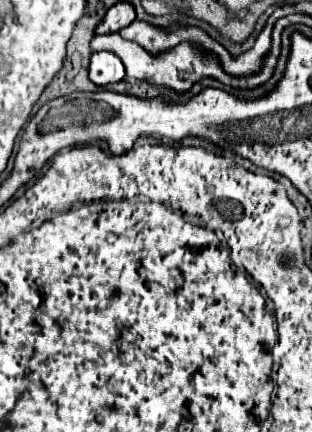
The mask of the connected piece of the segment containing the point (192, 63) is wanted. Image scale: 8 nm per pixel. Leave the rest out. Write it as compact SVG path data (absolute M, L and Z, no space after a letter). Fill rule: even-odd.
M102 34L102 36L94 36L90 40L90 50L92 52L100 52L100 50L106 50L106 52L112 52L116 54L124 66L126 66L126 76L130 78L136 78L136 80L144 80L148 84L154 84L154 86L160 86L160 88L170 88L174 90L176 94L186 94L196 82L200 82L202 78L214 78L226 86L232 86L232 88L240 88L240 90L252 90L252 88L258 88L262 84L266 84L270 80L270 54L268 58L264 60L264 68L260 74L256 76L250 76L250 78L234 78L230 74L226 74L218 60L212 56L212 54L206 54L204 50L198 50L194 48L190 42L182 42L178 44L176 48L168 50L166 54L162 54L162 58L150 58L150 54L146 54L142 50L142 46L138 46L136 42L130 42L130 40L124 40L120 34Z

